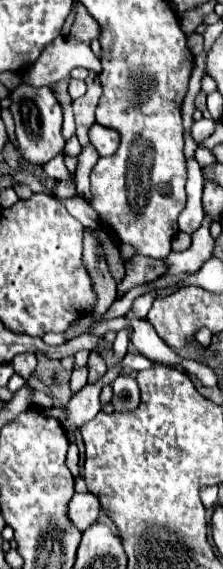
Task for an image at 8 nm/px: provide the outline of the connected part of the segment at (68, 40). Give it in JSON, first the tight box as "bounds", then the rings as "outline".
{"bounds":[22,35,102,87],"outline":[[[66,35],[54,39],[22,79],[24,83],[32,83],[32,87],[44,87],[66,79],[76,67],[86,67],[96,73],[102,69],[100,59],[92,53],[88,43],[80,43],[72,39],[72,35]]]}

